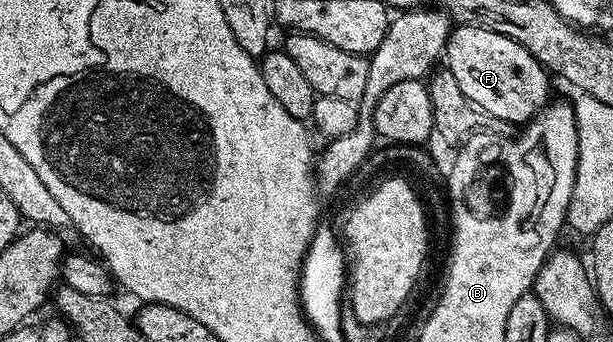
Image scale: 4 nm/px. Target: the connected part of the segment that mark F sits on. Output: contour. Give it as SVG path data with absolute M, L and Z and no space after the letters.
M454 25L445 45L443 62L451 76L455 76L459 88L463 88L463 96L467 96L482 115L490 114L501 122L529 122L551 101L549 71L535 60L535 56L531 56L531 52L527 52L527 48L523 48L523 44L507 36L499 36L499 32Z

